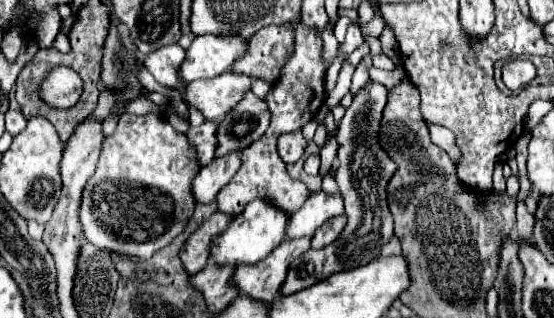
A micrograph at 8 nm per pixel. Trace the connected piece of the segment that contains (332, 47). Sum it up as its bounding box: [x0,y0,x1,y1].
[322,21,338,63]

